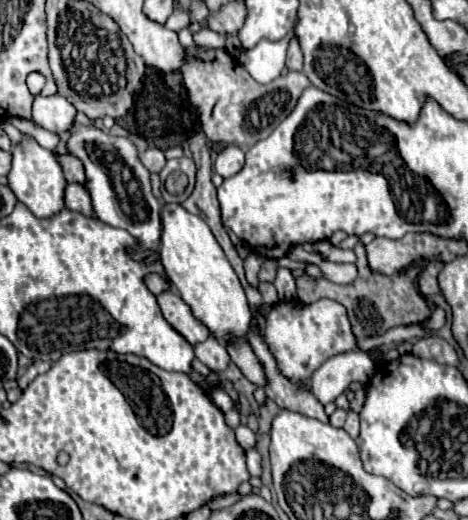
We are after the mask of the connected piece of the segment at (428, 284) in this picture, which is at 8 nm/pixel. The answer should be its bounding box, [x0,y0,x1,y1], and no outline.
[418,261,440,295]

